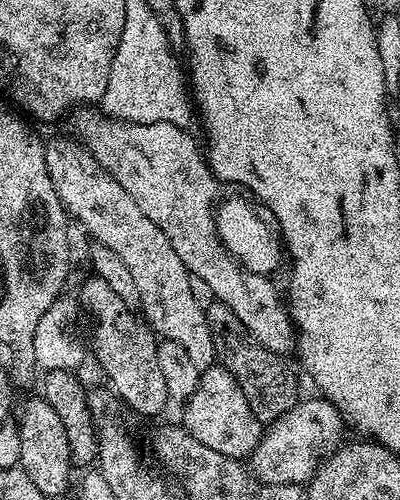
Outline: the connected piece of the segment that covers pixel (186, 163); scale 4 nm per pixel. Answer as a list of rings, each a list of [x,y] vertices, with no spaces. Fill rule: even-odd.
[[[88,108],[85,114],[80,114],[76,118],[75,137],[87,146],[88,151],[130,192],[130,200],[162,228],[166,240],[170,240],[170,248],[178,252],[178,260],[188,269],[189,274],[198,280],[206,280],[215,301],[226,304],[242,324],[252,333],[260,343],[270,352],[279,356],[291,355],[294,350],[294,327],[292,316],[288,313],[288,307],[282,301],[282,294],[276,291],[276,286],[271,281],[271,277],[255,274],[244,269],[231,252],[224,247],[219,233],[216,230],[216,208],[218,197],[216,198],[216,186],[218,179],[212,175],[211,168],[208,167],[205,155],[196,147],[194,139],[188,135],[189,131],[183,126],[174,124],[146,124],[140,126],[137,122],[119,122],[109,120],[103,113],[95,109]]]

